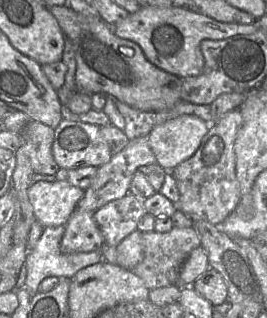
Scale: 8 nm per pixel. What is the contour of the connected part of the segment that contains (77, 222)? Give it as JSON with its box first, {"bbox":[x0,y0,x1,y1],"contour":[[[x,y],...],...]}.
{"bbox":[60,209,104,254],"contour":[[[75,209],[65,224],[60,249],[65,254],[101,250],[104,238],[94,212]]]}

